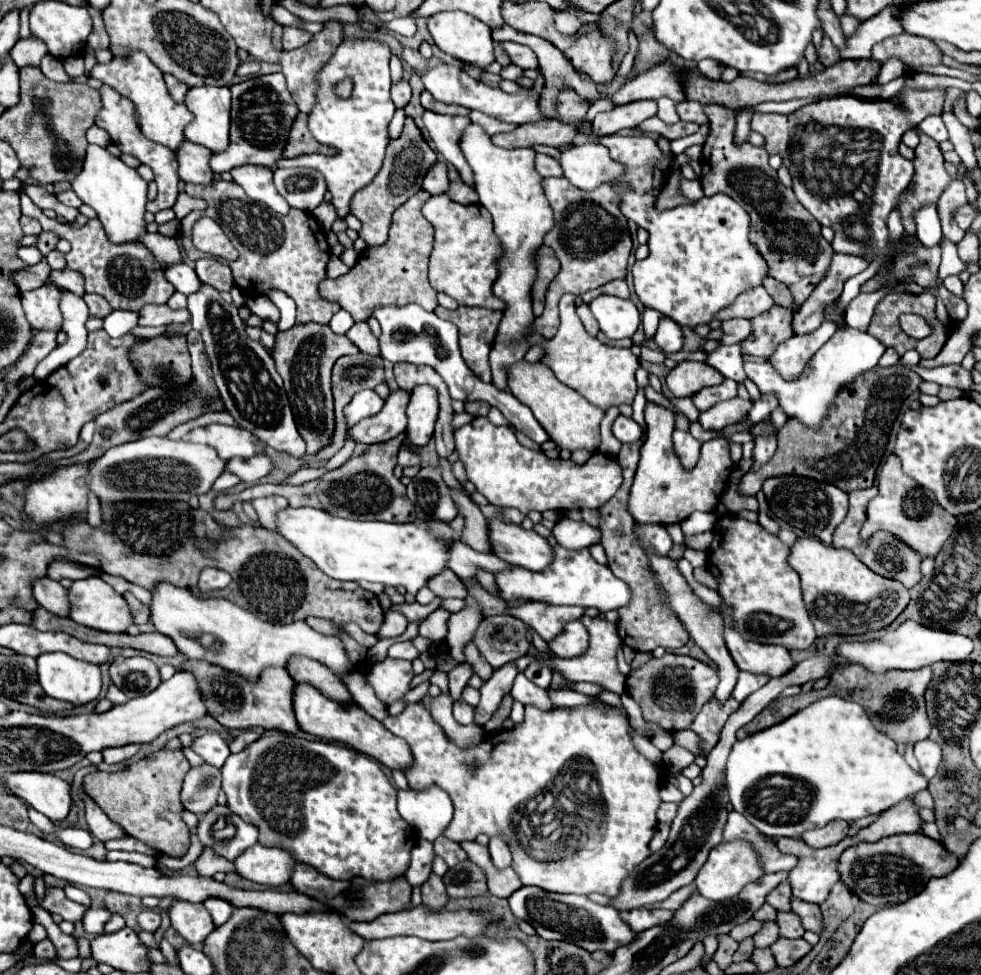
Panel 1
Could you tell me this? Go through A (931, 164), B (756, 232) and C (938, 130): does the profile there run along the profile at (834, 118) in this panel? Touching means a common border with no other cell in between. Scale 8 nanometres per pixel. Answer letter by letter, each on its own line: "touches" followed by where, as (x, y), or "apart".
A: touches (908, 184)
B: touches (805, 207)
C: touches (929, 115)

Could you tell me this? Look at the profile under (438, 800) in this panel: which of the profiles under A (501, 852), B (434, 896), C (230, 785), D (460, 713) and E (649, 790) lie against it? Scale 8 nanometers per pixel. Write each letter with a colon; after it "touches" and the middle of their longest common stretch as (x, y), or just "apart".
A: apart
B: apart
C: touches (402, 816)
D: apart
E: touches (446, 793)

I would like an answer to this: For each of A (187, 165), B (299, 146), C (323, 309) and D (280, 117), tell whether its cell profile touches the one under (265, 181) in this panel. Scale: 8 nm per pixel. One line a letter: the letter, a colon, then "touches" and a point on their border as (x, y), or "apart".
A: apart
B: apart
C: touches (259, 201)
D: touches (252, 165)

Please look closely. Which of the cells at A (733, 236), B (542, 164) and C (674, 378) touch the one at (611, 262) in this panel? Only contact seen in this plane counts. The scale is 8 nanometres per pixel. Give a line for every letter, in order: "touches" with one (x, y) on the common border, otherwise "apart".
A: touches (619, 206)
B: touches (553, 176)
C: apart

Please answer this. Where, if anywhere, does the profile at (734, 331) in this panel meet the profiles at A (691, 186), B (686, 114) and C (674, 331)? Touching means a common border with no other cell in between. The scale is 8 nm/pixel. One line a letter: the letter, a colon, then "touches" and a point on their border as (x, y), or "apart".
A: apart
B: apart
C: apart

